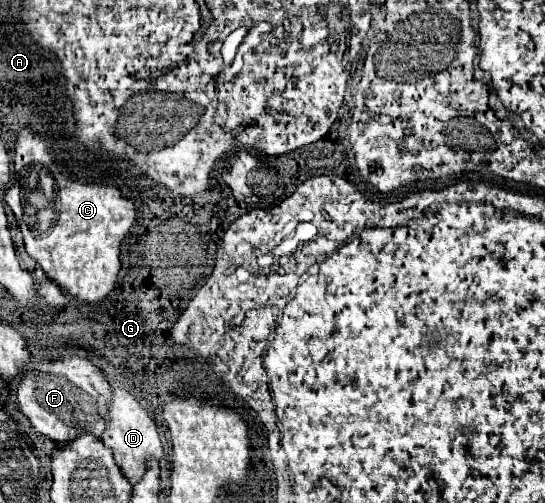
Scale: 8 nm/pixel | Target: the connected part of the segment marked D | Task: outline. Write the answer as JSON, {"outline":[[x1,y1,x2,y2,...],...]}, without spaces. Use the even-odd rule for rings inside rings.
{"outline":[[105,373,105,379,109,381,109,387,113,391,113,397,111,397,111,403,109,403,107,427,103,431,101,441,107,447,113,449,113,457,115,457,117,465,121,467,123,475,131,483,137,483,143,477,143,473,145,473,145,461,149,457,161,457,163,455,161,439,159,439,159,433,157,433,157,425,147,415,147,411,141,407,141,403,119,381,113,381,107,373]]}

